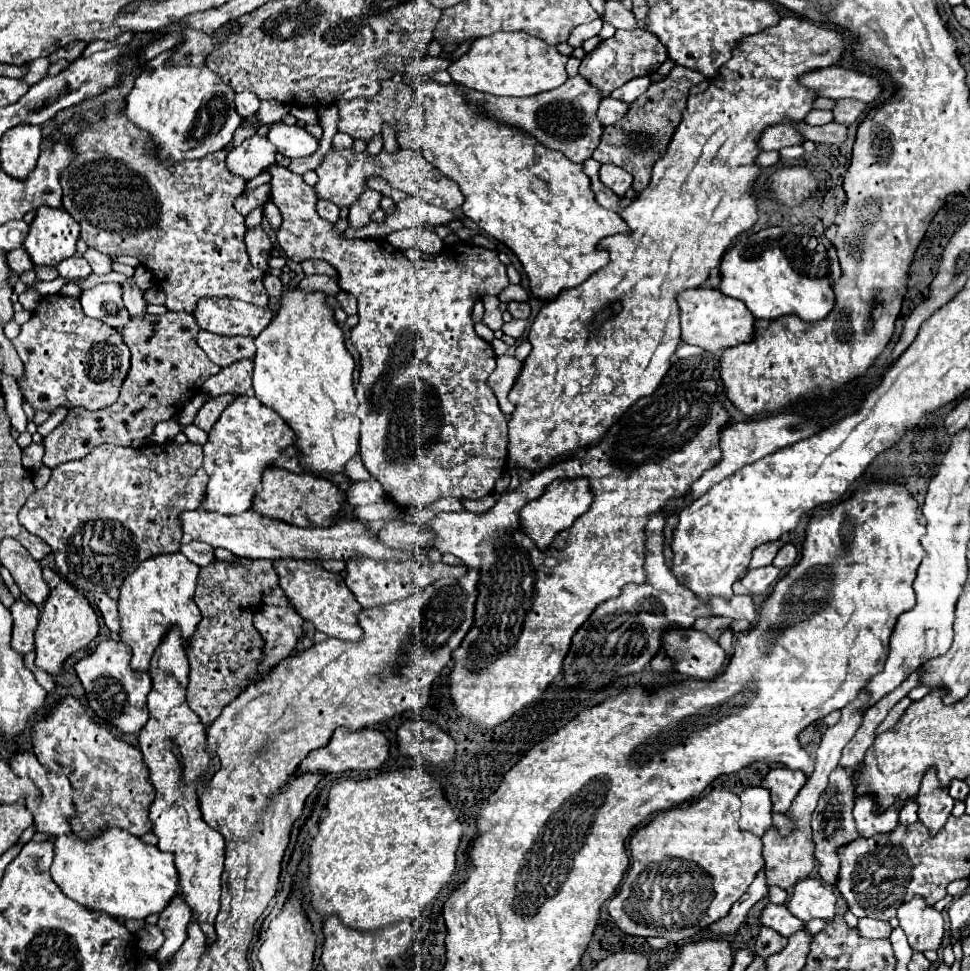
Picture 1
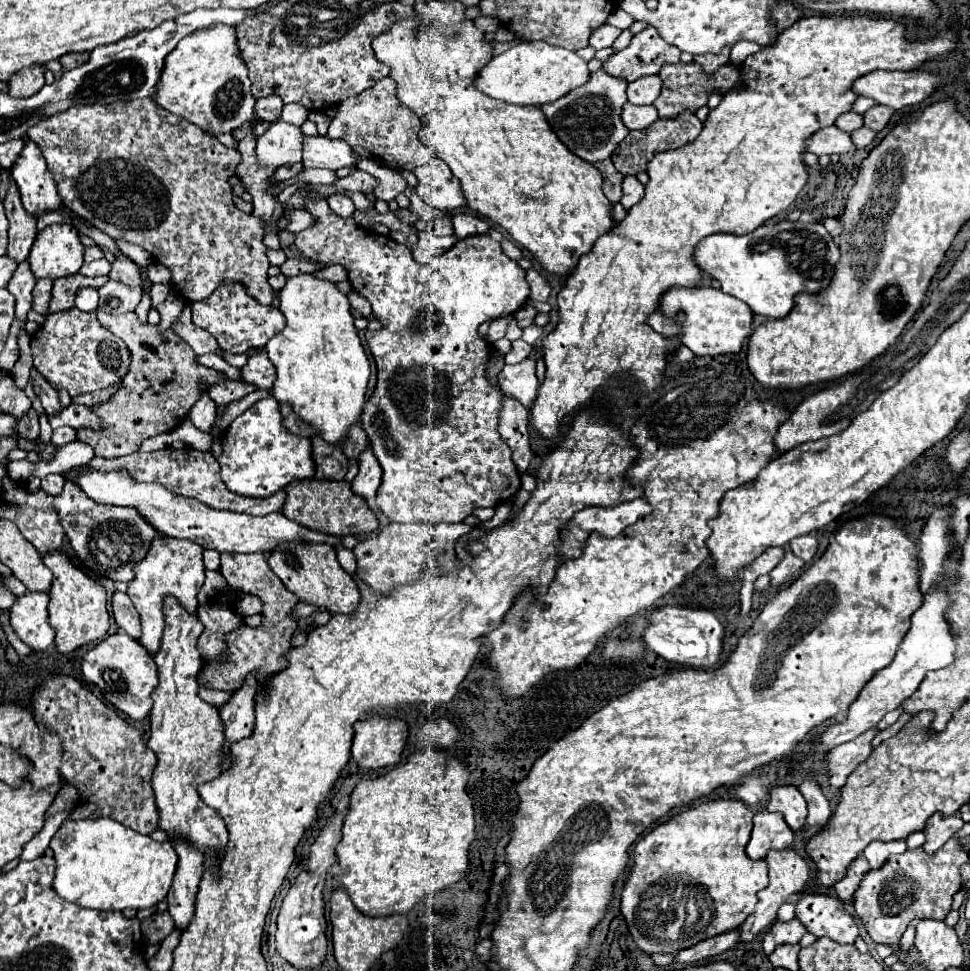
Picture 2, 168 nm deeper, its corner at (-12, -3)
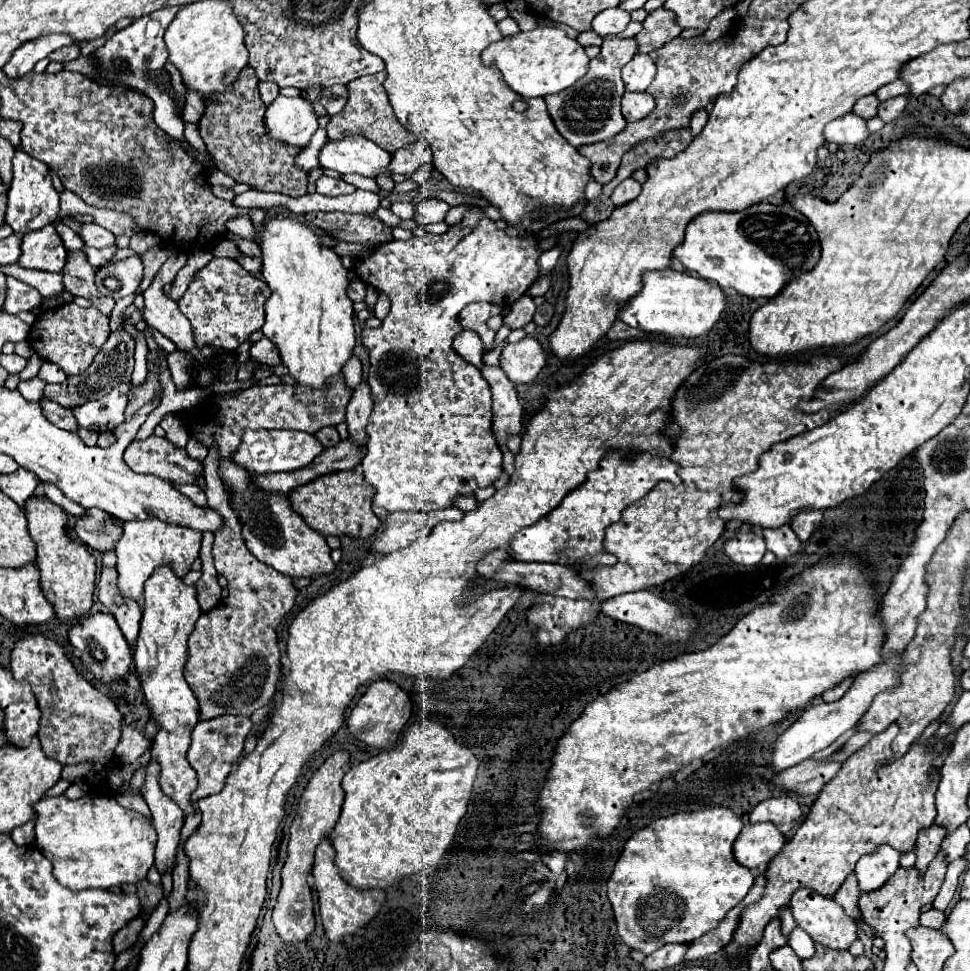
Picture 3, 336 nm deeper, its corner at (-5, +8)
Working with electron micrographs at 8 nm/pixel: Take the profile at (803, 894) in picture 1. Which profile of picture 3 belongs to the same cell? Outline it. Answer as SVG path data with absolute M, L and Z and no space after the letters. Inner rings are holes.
M799 889L791 897L791 913L797 925L813 939L813 943L831 947L831 949L849 949L851 943L857 939L857 923L845 915L845 911L831 899L831 897L821 897L819 893L811 889Z

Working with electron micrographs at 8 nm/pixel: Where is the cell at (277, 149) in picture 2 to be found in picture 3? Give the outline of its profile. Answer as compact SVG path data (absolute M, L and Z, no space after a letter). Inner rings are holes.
M283 97L267 105L265 125L269 135L285 141L289 145L305 147L311 141L311 135L317 131L317 113L305 97Z

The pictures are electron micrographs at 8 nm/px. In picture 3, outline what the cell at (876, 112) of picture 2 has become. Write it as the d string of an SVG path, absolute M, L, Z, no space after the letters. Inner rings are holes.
M893 97L893 99L887 99L879 105L879 117L883 119L883 123L891 123L895 119L899 119L903 115L907 107L907 97Z

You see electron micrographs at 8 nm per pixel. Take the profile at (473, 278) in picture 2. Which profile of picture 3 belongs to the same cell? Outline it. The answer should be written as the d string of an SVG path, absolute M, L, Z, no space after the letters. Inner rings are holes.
M473 207L469 211L463 213L463 219L455 225L451 225L447 229L447 233L443 235L413 235L407 241L391 241L391 243L383 243L383 247L373 249L369 255L359 257L355 263L355 271L361 277L361 281L371 283L377 291L387 293L391 299L391 311L389 315L383 319L379 329L365 329L363 331L363 345L369 349L371 355L371 369L369 369L369 387L371 387L371 395L375 401L375 409L371 413L369 425L367 425L367 455L363 457L363 475L365 481L375 487L375 497L373 497L373 505L383 507L385 511L393 513L393 511L433 511L433 509L443 509L451 505L451 499L455 495L471 495L477 487L487 487L491 485L499 473L501 473L501 451L497 447L497 441L493 437L491 431L491 417L493 417L493 409L491 409L491 389L487 385L487 381L483 379L483 375L479 373L477 367L473 367L471 363L467 363L461 355L457 355L451 347L453 339L457 333L461 333L461 325L459 325L459 311L475 302L488 302L499 305L501 307L510 306L519 297L523 297L527 293L527 289L533 285L533 281L539 277L539 255L543 251L537 247L537 241L531 237L531 233L527 229L513 229L509 227L509 233L497 229L495 221L491 221L489 217L485 217L485 213L479 207Z

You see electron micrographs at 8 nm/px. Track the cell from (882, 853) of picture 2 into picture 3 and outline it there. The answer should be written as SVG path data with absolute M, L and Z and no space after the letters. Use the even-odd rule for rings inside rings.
M879 847L875 855L865 855L855 867L861 893L871 893L883 887L899 869L899 853L893 847Z

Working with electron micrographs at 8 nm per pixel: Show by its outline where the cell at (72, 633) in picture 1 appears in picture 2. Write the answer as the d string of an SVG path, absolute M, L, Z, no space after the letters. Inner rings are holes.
M62 552L58 554L48 554L44 558L44 564L52 570L54 582L48 592L50 604L48 604L48 620L50 626L56 632L56 648L62 654L70 654L76 648L90 644L90 642L100 642L106 638L108 628L110 628L110 616L106 610L106 590L102 584L90 580L82 570L78 570Z

